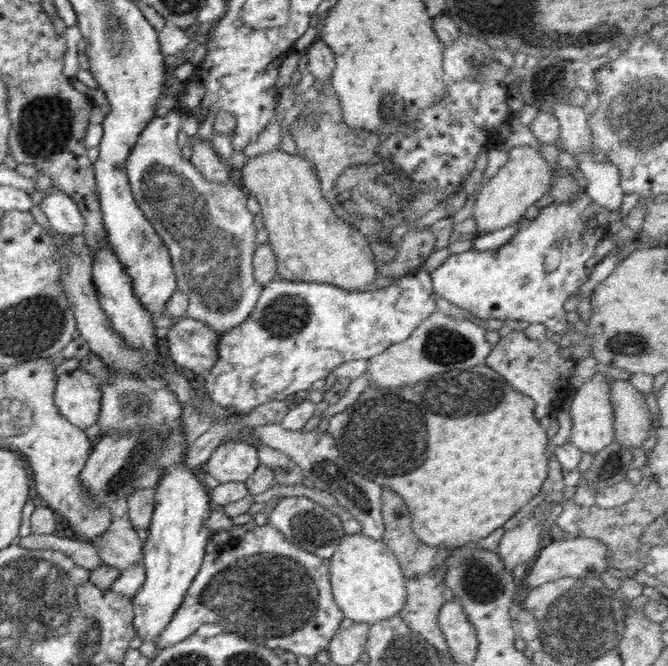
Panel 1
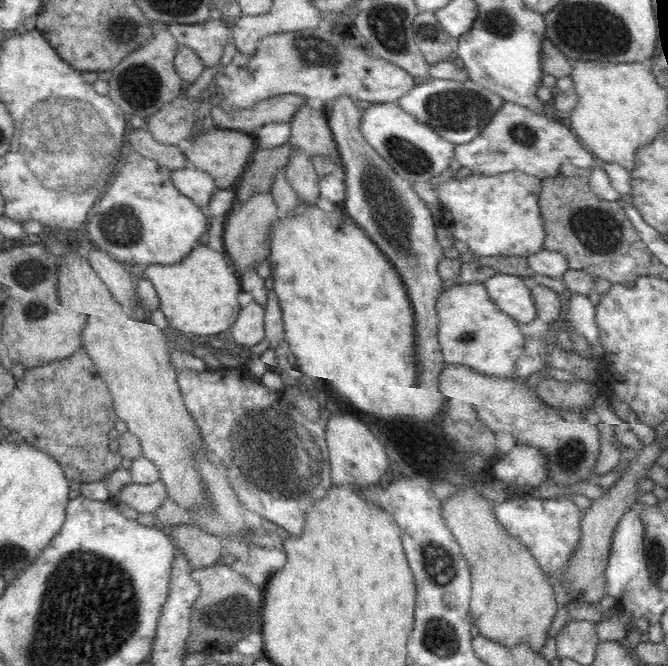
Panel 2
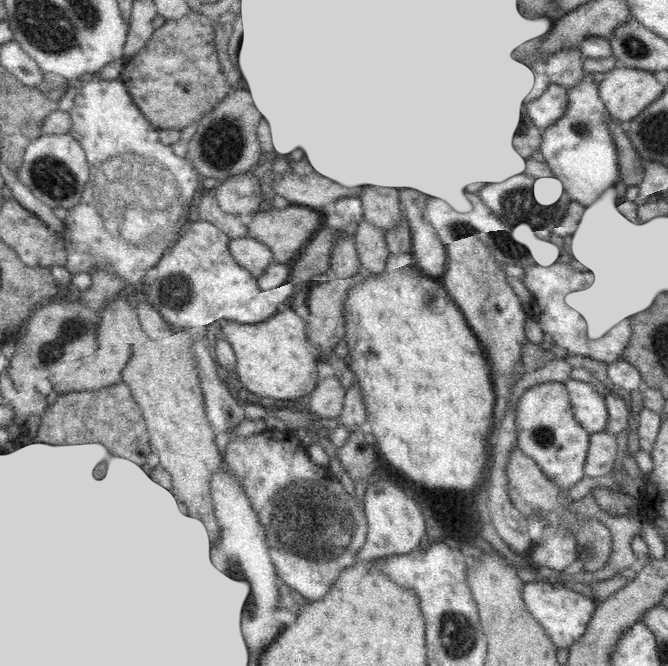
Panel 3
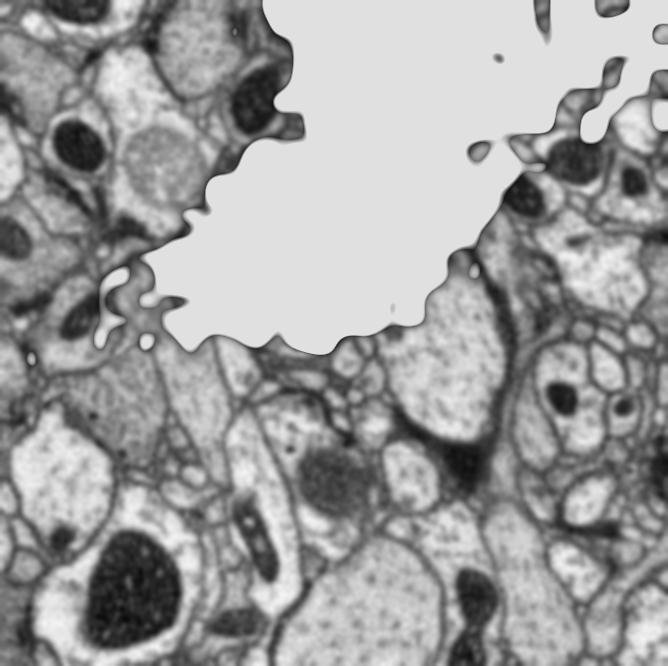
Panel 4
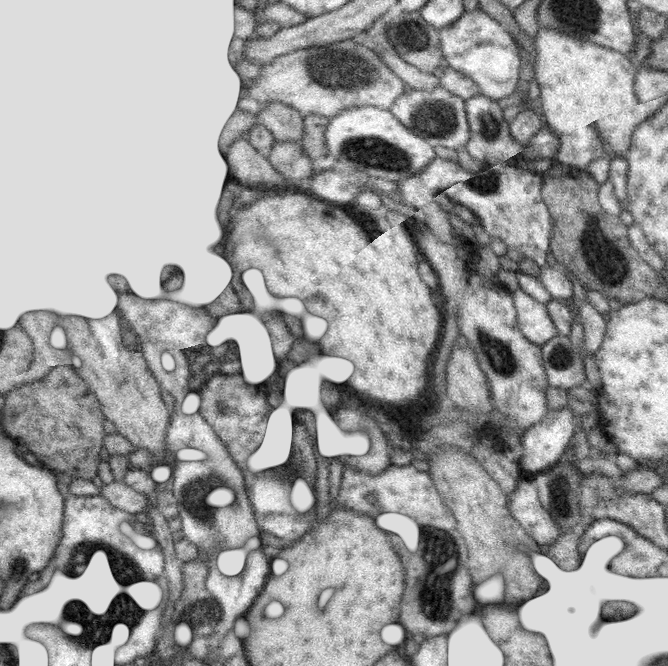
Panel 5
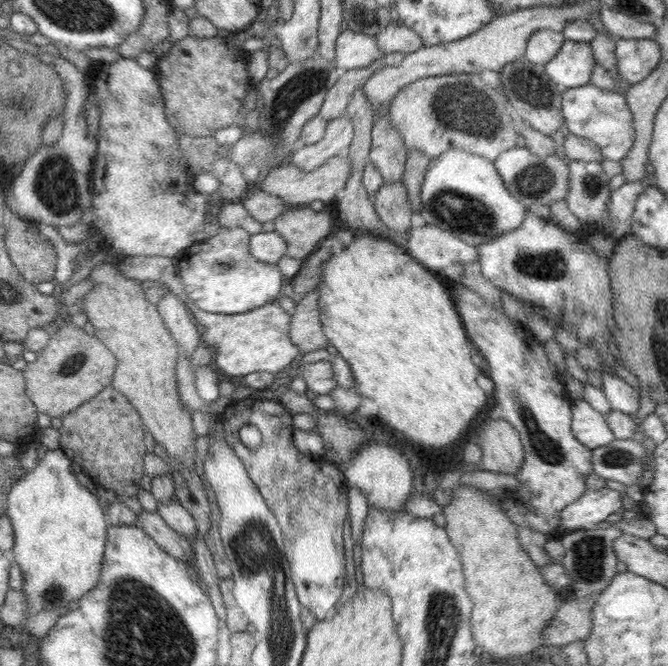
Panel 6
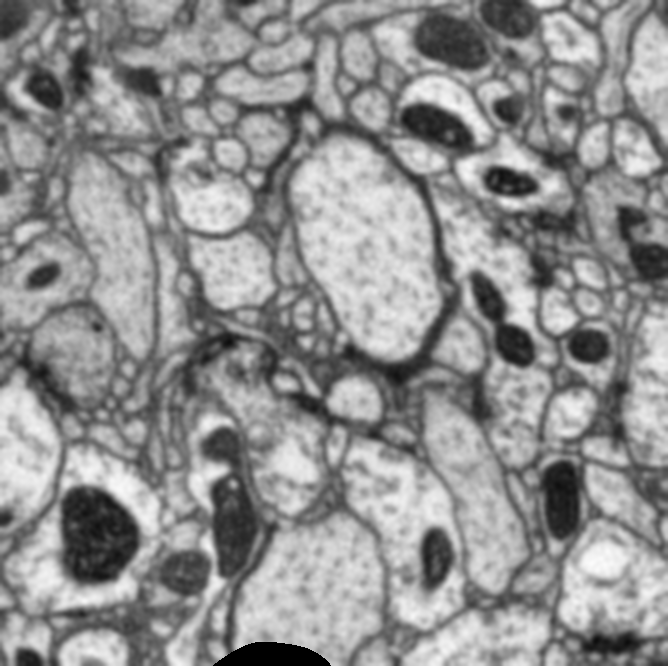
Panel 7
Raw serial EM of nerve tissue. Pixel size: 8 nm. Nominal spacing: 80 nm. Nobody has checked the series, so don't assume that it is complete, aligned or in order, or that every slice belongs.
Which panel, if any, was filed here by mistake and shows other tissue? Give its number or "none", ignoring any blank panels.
1

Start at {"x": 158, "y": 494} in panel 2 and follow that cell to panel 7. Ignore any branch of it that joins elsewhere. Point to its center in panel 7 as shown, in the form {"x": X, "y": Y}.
{"x": 106, "y": 435}

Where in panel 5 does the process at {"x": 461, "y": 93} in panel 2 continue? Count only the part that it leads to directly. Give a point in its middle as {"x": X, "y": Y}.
{"x": 437, "y": 117}

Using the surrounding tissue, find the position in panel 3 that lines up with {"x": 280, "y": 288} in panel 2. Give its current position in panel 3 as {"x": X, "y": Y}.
{"x": 362, "y": 362}

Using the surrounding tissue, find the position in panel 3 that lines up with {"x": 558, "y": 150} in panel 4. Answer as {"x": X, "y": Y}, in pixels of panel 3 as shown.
{"x": 506, "y": 199}

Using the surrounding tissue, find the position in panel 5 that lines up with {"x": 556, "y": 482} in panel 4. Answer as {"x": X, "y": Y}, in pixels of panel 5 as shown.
{"x": 506, "y": 439}

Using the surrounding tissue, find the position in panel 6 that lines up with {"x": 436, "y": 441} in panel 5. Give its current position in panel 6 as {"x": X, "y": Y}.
{"x": 464, "y": 498}

